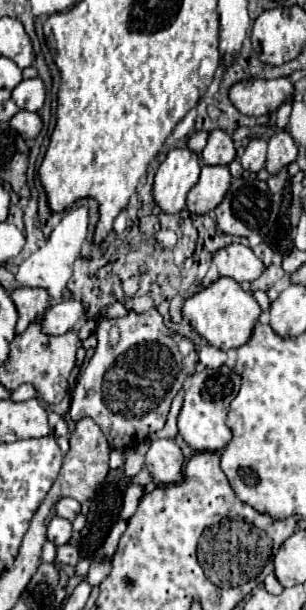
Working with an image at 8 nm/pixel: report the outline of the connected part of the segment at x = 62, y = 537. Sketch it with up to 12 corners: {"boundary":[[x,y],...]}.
{"boundary":[[52,517],[48,525],[48,541],[54,545],[68,543],[72,523]]}

